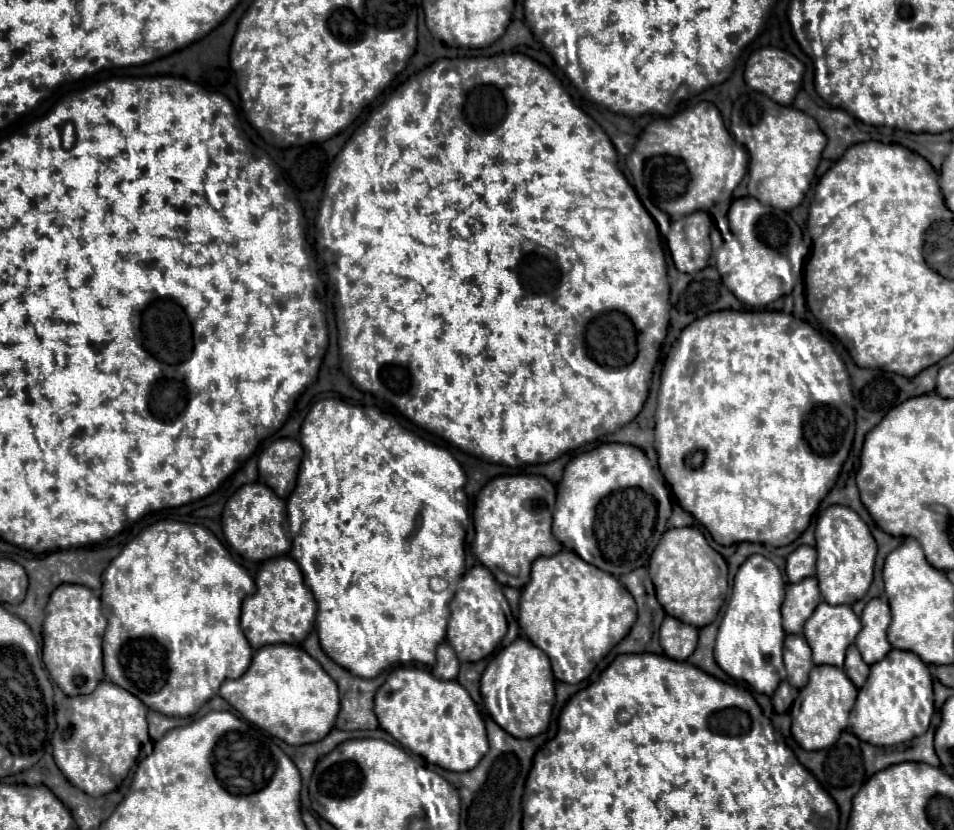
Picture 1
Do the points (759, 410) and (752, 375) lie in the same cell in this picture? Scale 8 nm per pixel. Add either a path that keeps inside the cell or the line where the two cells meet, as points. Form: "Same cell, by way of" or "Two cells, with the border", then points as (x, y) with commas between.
Same cell, by way of (757, 395)

